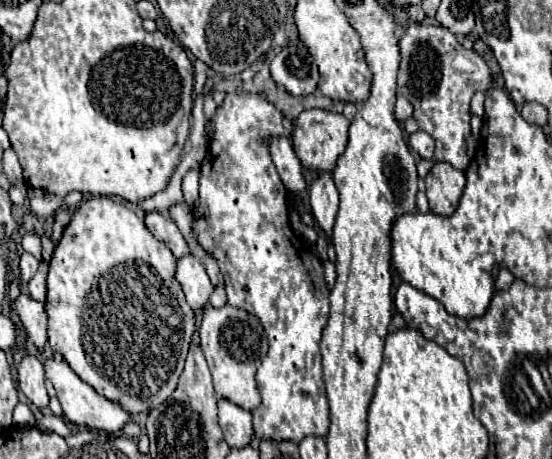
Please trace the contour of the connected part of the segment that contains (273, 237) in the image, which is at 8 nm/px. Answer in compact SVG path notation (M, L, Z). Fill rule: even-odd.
M227 93L225 101L217 107L217 111L213 115L213 123L215 123L213 139L211 139L209 151L207 151L203 163L201 163L199 207L193 207L193 217L195 217L193 233L195 233L197 243L209 255L213 255L217 259L219 269L221 269L223 279L225 279L225 289L227 289L229 305L245 309L247 313L253 313L261 321L261 325L263 325L263 329L267 333L267 339L269 339L269 353L263 359L261 369L257 371L257 389L261 393L261 405L253 411L253 429L255 429L255 435L257 435L259 441L267 439L267 441L277 441L277 443L281 443L281 441L299 443L303 437L321 437L321 439L325 439L327 431L329 431L329 405L327 405L327 395L325 395L325 381L323 381L323 369L321 369L319 343L321 343L321 335L323 335L323 329L325 329L327 317L329 317L329 289L327 289L327 283L325 283L325 277L323 277L323 265L321 265L321 261L313 259L313 257L301 259L301 255L299 255L303 245L297 239L297 235L293 233L293 229L289 227L289 209L287 209L289 191L281 183L279 173L277 173L277 169L273 165L273 159L271 159L271 153L269 153L269 139L275 139L275 137L293 139L293 133L291 133L291 129L287 129L283 113L273 103L269 103L265 97L261 97L257 93Z

